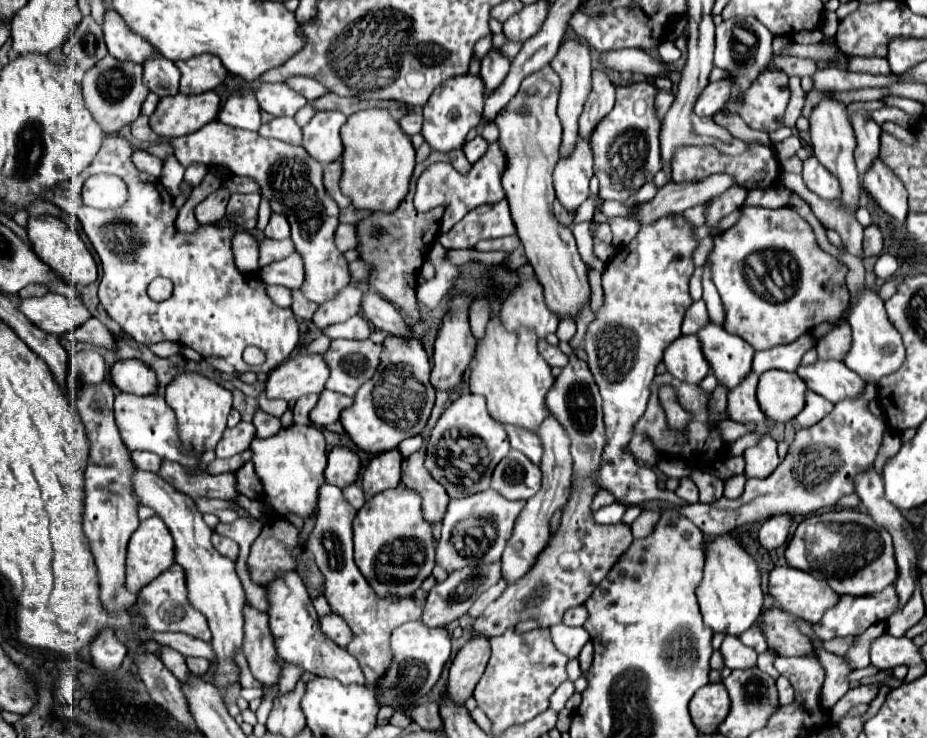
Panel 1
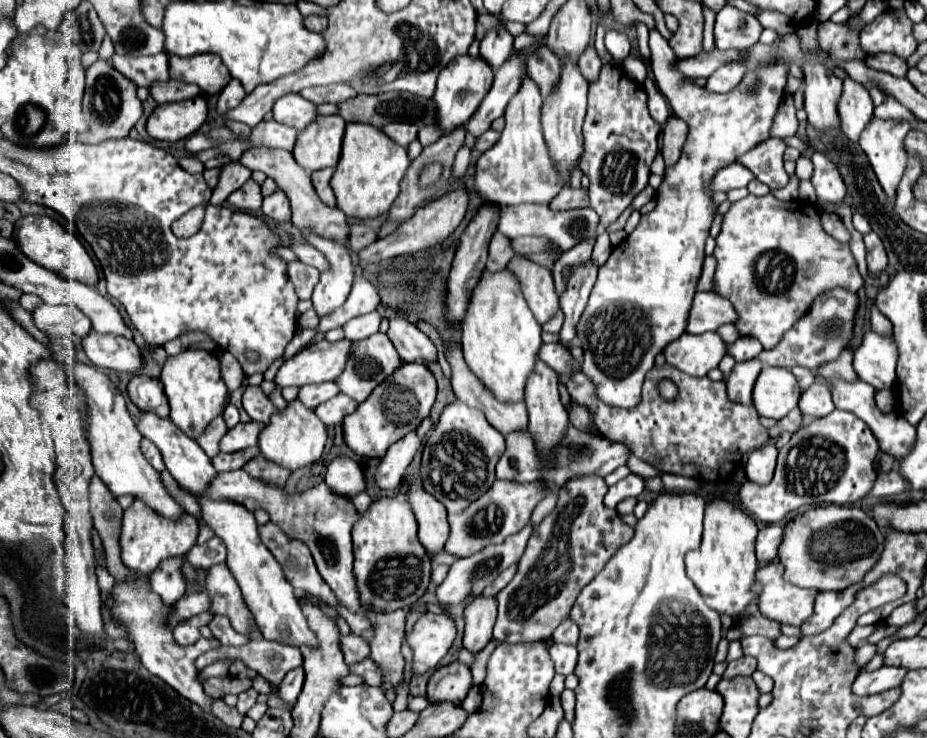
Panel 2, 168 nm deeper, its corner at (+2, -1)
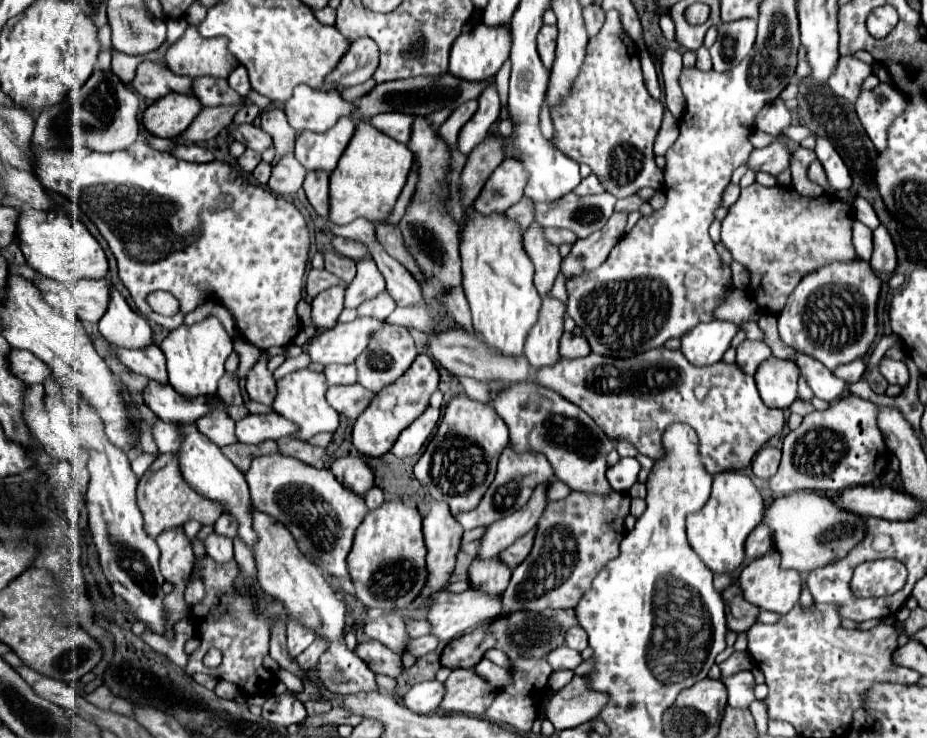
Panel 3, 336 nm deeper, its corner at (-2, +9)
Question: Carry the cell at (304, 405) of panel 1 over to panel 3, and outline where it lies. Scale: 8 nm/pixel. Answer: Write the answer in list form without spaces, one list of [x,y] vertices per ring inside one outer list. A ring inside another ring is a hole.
[[[327,365],[323,369],[327,385],[351,385],[357,381],[357,371],[353,365]]]

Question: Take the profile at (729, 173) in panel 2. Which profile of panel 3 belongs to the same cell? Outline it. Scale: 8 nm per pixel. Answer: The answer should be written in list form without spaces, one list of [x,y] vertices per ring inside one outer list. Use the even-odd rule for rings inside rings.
[[[779,135],[779,139],[775,143],[763,147],[763,149],[753,149],[753,153],[745,161],[745,165],[753,171],[765,171],[765,173],[777,175],[789,167],[791,149],[787,145],[789,145],[789,141]]]

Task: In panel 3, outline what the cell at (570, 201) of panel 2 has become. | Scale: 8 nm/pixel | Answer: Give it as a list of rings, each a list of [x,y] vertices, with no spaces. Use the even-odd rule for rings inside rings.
[[[591,173],[589,177],[585,177],[585,179],[573,189],[575,195],[595,195],[595,193],[601,193],[601,191],[603,191],[603,187],[601,187],[597,175],[593,175],[593,173]]]

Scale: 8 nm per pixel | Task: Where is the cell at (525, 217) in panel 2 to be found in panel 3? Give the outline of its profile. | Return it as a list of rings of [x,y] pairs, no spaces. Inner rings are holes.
[[[567,193],[553,203],[535,203],[535,221],[541,227],[559,227],[573,231],[579,239],[599,231],[613,215],[613,195],[599,193],[589,197],[577,197]]]

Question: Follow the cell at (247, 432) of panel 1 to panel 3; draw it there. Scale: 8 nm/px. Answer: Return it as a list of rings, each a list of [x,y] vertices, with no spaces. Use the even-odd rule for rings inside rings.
[[[275,411],[263,415],[247,415],[235,425],[235,435],[241,443],[261,443],[265,439],[279,439],[293,433],[293,423]]]

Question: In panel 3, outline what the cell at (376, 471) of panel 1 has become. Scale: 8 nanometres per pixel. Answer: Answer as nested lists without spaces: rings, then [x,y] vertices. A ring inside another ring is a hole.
[[[427,407],[425,413],[415,419],[401,435],[399,439],[395,441],[391,453],[399,459],[403,457],[411,457],[411,455],[417,455],[419,449],[423,447],[423,443],[429,439],[429,435],[433,433],[437,421],[439,421],[439,409],[433,409],[433,407]]]

